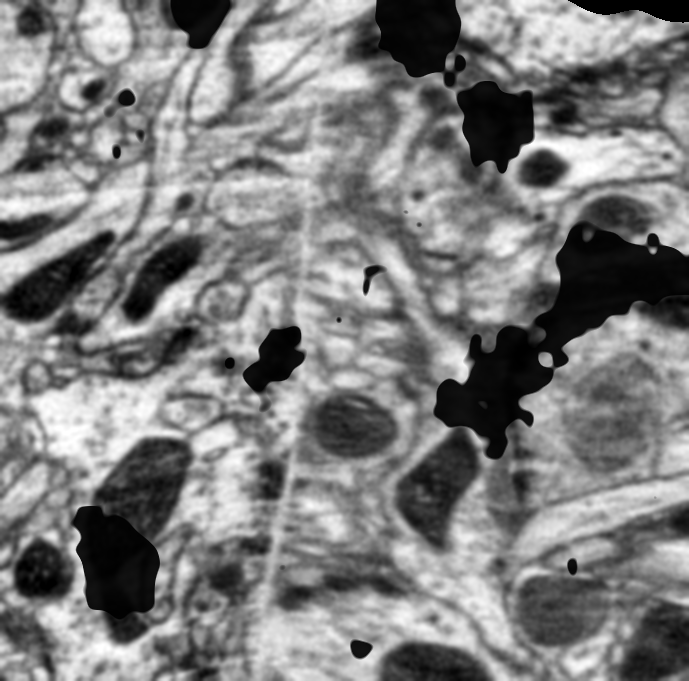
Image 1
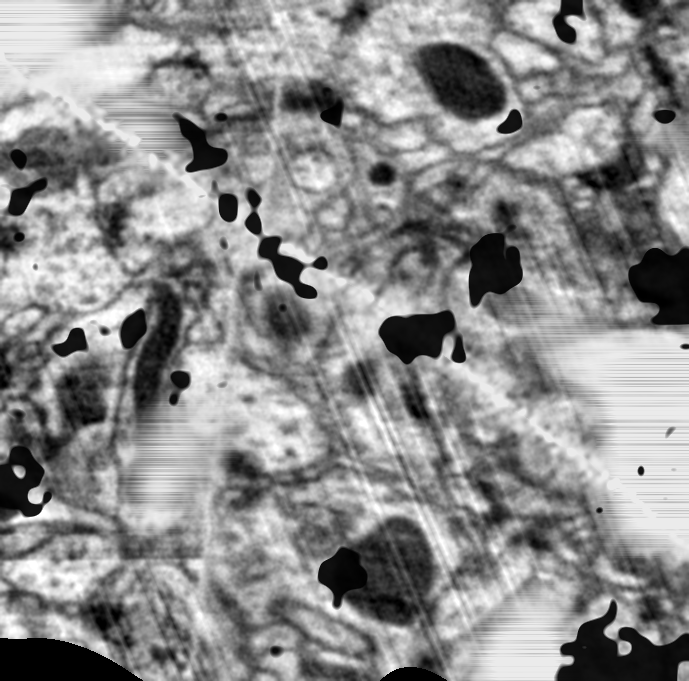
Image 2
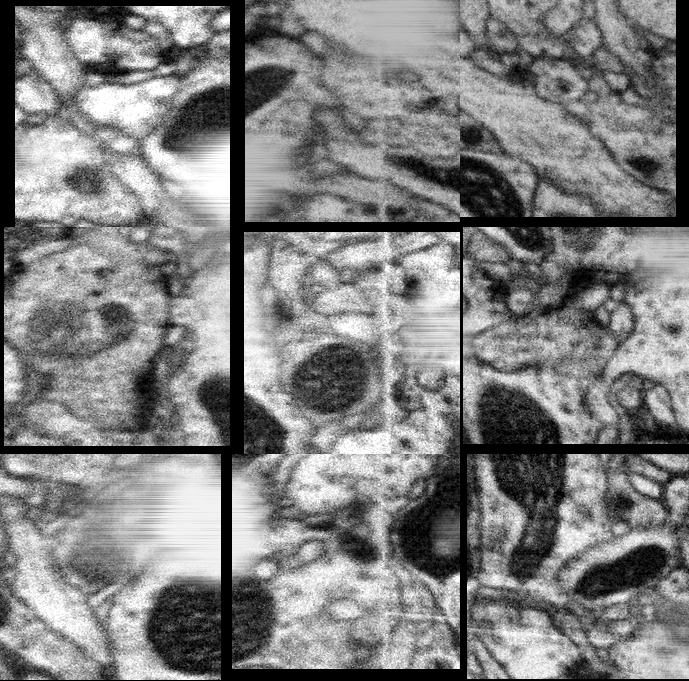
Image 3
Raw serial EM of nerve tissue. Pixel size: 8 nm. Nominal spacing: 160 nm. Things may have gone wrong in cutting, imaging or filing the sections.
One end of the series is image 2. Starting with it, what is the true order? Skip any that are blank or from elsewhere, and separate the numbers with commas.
2, 3, 1

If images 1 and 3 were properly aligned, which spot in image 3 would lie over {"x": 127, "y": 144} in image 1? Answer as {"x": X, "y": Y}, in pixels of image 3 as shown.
{"x": 527, "y": 76}

